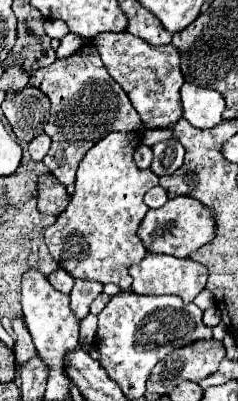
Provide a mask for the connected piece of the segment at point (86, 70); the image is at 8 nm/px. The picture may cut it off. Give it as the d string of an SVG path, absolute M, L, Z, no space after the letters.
M92 42L84 44L72 56L36 70L30 78L30 86L44 92L50 100L52 116L44 126L44 132L52 138L52 146L42 162L62 186L74 182L80 160L96 142L110 132L136 132L142 126L130 98L122 92L120 84L110 78Z

